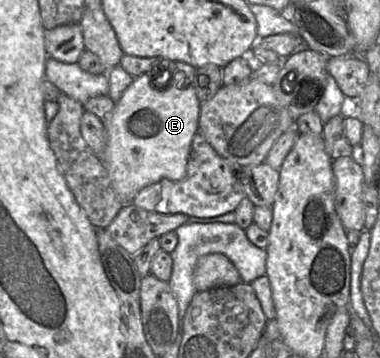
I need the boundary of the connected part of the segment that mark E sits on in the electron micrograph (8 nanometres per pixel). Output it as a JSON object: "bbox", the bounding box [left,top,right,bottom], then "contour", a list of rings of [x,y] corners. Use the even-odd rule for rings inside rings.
{"bbox":[102,71,200,204],"contour":[[[175,71],[164,89],[151,84],[150,72],[134,78],[108,117],[105,125],[107,143],[102,159],[112,187],[123,204],[132,203],[141,189],[162,179],[184,178],[199,117],[200,101],[183,72]]]}

